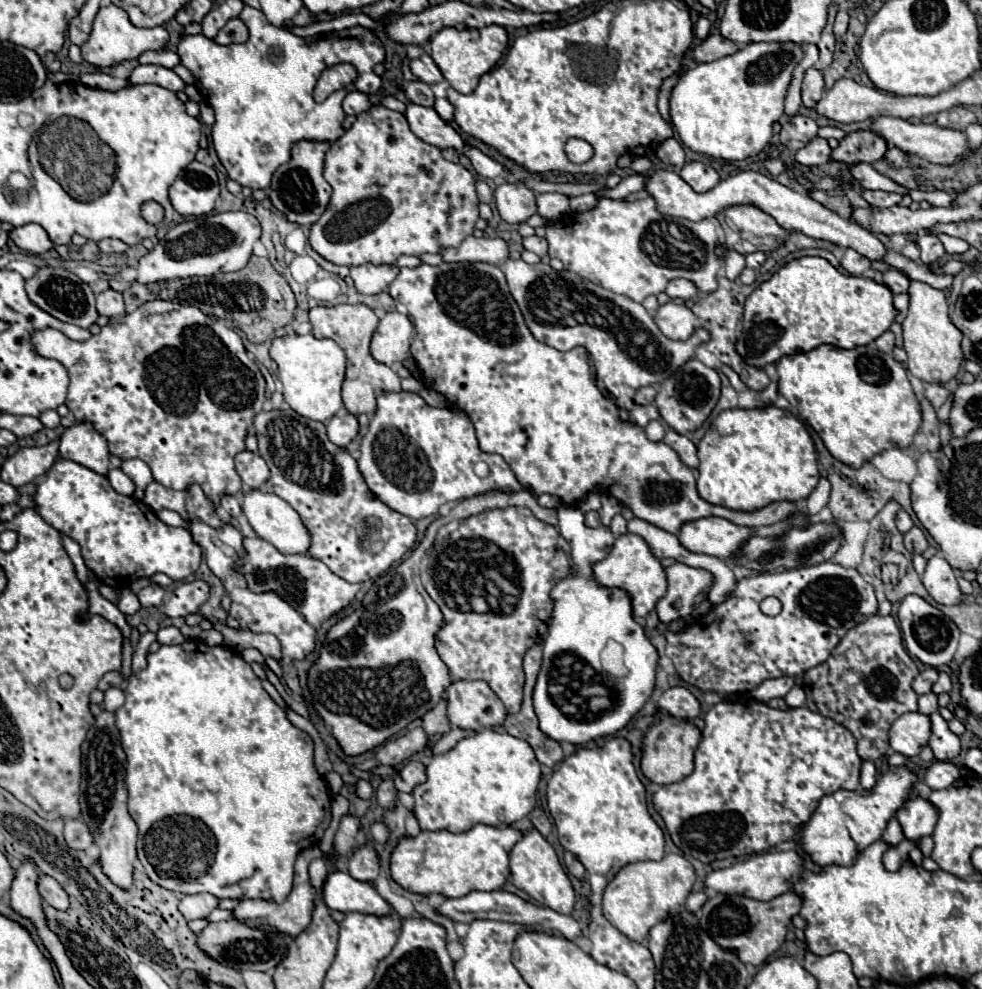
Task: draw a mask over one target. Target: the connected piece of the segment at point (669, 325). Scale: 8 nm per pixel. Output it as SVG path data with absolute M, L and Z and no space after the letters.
M676 301L660 305L660 309L654 315L654 321L666 337L678 341L686 341L696 327L696 315L692 313L692 309Z

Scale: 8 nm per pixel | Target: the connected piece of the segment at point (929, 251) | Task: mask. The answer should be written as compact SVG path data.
M918 235L918 247L922 251L922 263L936 263L946 255L942 241L936 235Z

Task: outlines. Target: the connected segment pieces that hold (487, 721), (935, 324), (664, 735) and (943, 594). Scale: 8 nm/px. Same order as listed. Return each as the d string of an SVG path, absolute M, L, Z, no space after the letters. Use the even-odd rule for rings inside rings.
M454 681L446 689L448 719L462 729L486 729L502 725L506 707L486 681Z
M910 283L908 295L910 295L910 307L902 323L904 349L908 353L906 369L922 381L944 385L946 381L956 377L962 367L962 361L964 361L964 353L960 349L962 333L952 325L948 317L948 303L942 291L926 283Z
M658 713L660 717L660 725L654 725L648 729L646 737L644 737L644 747L642 747L642 771L644 775L658 785L668 785L668 783L676 783L682 781L684 777L688 777L694 769L694 749L698 747L700 741L700 729L684 719L676 719L672 715L664 715Z
M934 555L926 563L922 583L930 591L934 601L940 605L954 605L954 603L962 601L962 593L958 589L956 575L954 575L950 563L946 563L946 559L942 555Z

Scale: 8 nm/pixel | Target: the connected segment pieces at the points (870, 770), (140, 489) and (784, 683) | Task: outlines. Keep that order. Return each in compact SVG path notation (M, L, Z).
M862 763L862 771L860 771L860 783L864 789L872 789L876 783L876 767L874 763Z
M126 459L126 461L122 461L120 469L136 483L136 493L134 493L134 497L136 497L136 499L142 499L146 485L152 481L152 471L150 471L150 467L148 467L144 461L140 461L140 459Z
M792 677L768 679L768 681L764 681L758 689L754 689L754 691L752 691L752 699L754 699L754 701L768 703L770 699L784 697L792 687L794 687L794 679L792 679Z

